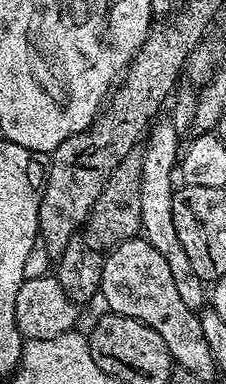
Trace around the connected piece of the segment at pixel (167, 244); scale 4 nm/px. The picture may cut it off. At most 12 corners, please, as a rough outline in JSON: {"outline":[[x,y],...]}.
{"outline":[[169,117],[142,150],[141,237],[164,256],[195,312],[208,286],[172,220],[180,135]]}

